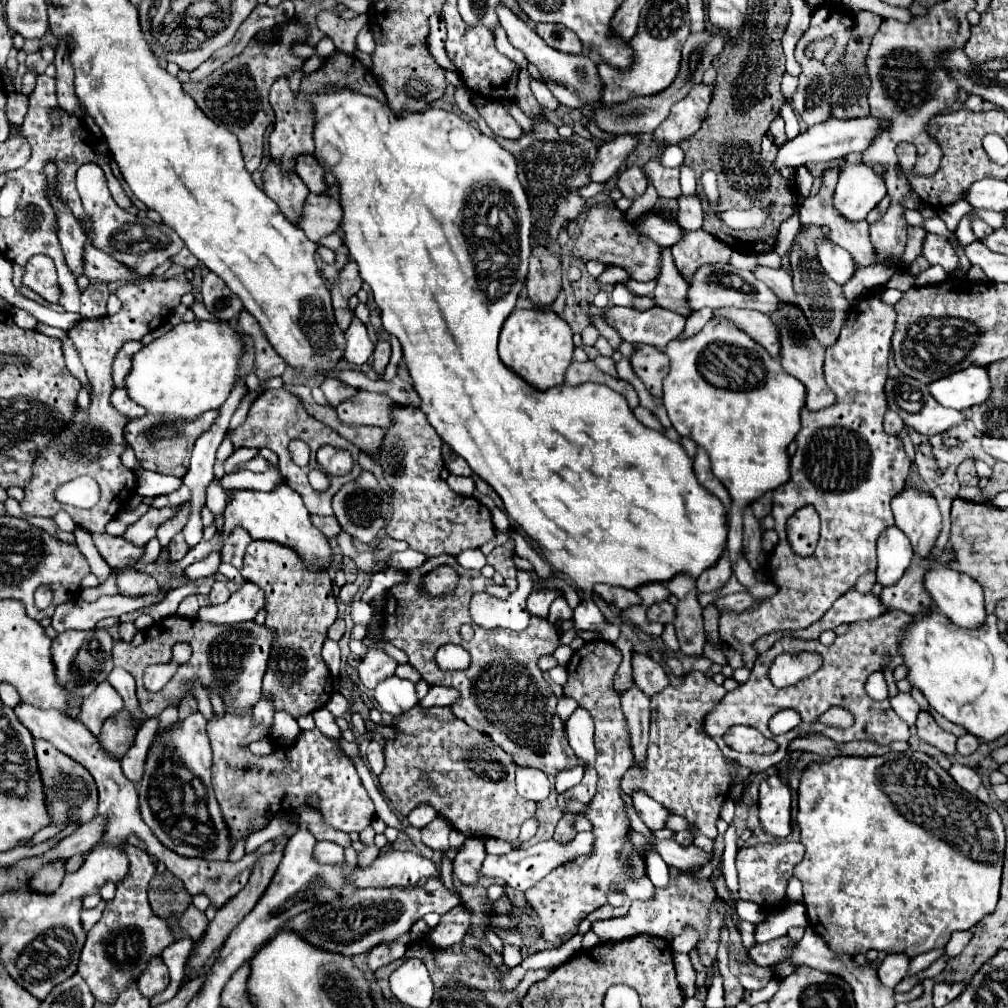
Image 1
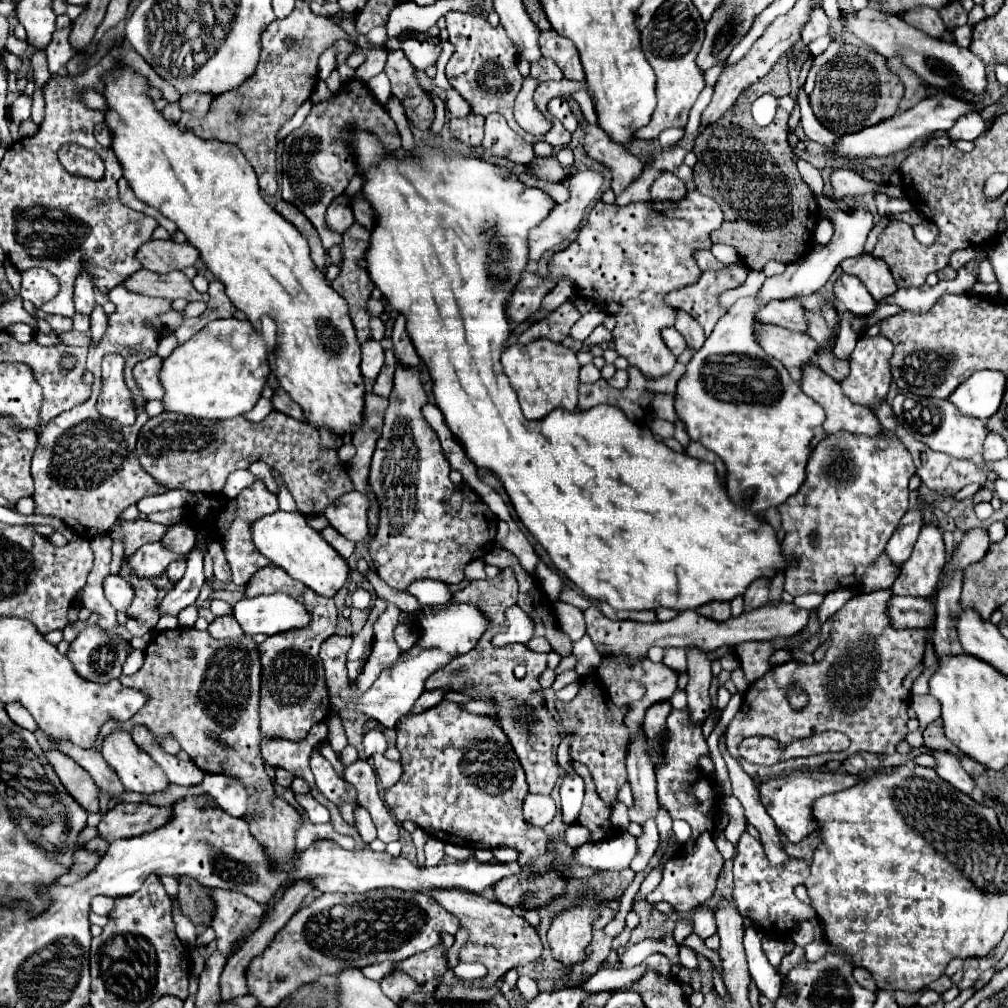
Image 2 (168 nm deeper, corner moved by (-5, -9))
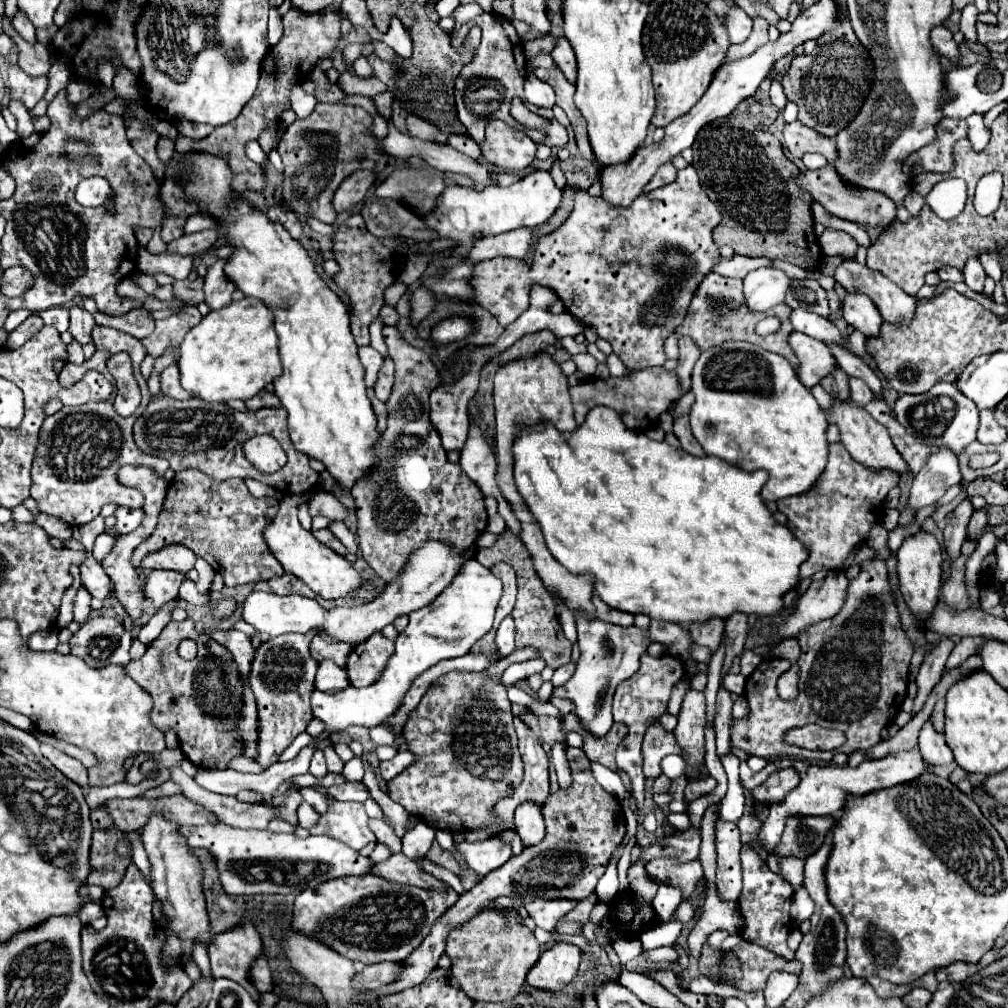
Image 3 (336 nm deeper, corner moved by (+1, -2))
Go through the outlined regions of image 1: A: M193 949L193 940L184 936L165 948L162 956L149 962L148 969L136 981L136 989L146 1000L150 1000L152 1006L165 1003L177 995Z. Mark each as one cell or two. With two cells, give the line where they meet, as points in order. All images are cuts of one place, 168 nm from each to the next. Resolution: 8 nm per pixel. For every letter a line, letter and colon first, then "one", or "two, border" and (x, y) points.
A: two, border (162, 956), (162, 961), (169, 972), (169, 982), (164, 991), (161, 991), (150, 1000)

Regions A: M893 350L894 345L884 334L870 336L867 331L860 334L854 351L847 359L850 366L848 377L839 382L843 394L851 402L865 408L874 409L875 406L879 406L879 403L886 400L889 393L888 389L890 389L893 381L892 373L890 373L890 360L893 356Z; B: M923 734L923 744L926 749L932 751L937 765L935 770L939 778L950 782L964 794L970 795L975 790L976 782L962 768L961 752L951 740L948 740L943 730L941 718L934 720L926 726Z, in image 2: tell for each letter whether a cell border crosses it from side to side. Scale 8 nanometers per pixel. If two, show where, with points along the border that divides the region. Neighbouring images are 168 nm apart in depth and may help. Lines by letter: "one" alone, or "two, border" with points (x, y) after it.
A: one
B: two, border (932, 751), (945, 750), (959, 759)

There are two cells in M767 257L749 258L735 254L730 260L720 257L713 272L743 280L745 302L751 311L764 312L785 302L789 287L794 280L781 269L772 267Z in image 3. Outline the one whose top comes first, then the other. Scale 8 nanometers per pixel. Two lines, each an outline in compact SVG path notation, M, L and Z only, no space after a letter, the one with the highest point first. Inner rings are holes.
M735 254L729 260L721 256L717 260L717 265L713 267L713 272L726 277L744 280L749 271L761 268L773 268L772 263L772 259L767 259L767 257L749 258Z
M761 268L749 271L743 280L745 302L751 311L769 311L769 308L785 302L793 282L781 269Z

